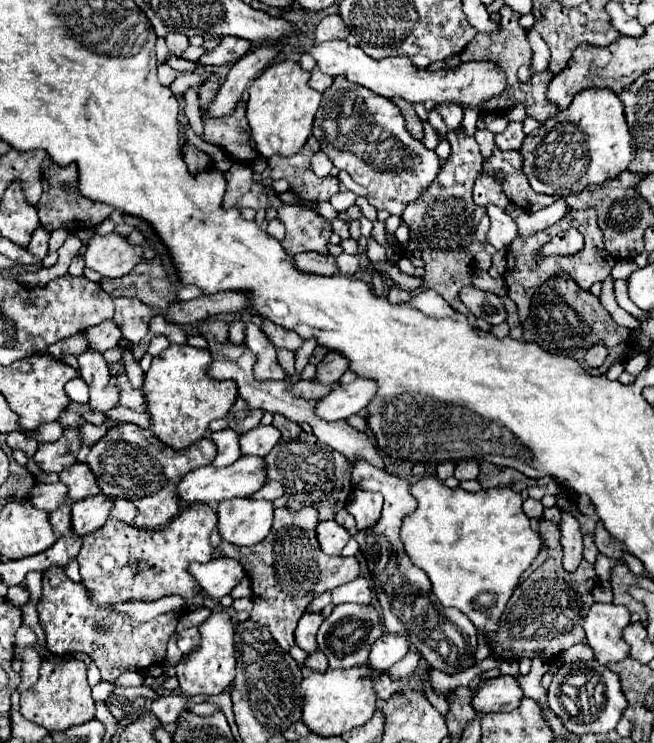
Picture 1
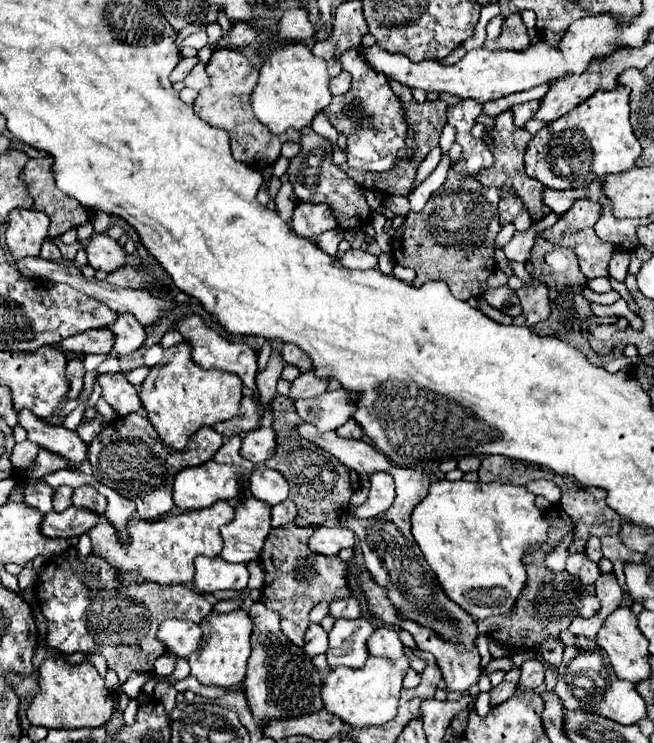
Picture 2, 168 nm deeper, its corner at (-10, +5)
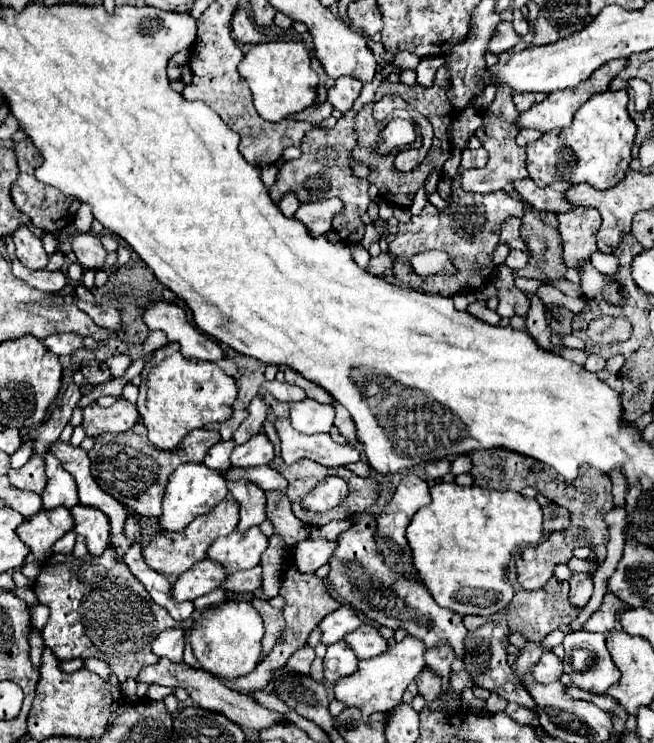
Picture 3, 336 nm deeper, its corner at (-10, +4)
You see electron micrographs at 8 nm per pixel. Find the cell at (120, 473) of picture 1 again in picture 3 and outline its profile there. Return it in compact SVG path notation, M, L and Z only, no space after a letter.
M136 422L132 430L120 432L120 434L100 434L96 436L94 448L88 452L92 460L92 476L100 484L102 490L118 498L122 504L138 512L140 516L160 516L162 510L162 496L168 484L170 474L182 464L182 462L202 462L208 448L220 442L220 434L216 430L192 430L184 442L178 446L178 450L164 452L152 446L152 442L146 436L146 428L142 422Z

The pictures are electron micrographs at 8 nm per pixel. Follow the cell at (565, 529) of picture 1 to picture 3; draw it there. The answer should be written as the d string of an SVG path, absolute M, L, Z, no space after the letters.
M572 572L572 578L568 582L570 582L570 602L574 606L586 606L592 596L592 588L594 588L590 574Z

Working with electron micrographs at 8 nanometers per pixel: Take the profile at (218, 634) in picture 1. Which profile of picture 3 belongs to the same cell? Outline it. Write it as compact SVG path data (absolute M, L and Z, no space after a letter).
M228 600L220 606L208 606L194 618L190 630L192 652L200 666L220 680L232 680L248 676L260 658L260 640L264 636L264 626L260 614L246 600Z

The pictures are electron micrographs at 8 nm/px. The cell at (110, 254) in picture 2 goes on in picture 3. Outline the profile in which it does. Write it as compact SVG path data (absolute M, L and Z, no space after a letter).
M90 232L76 234L72 238L72 252L76 254L76 260L88 270L100 270L106 262L106 256L108 256L100 238Z

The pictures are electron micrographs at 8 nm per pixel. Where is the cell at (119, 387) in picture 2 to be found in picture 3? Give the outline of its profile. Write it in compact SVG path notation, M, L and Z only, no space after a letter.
M122 396L108 408L102 408L96 403L83 409L82 426L88 436L100 436L104 432L124 432L132 428L140 420L136 404L124 400Z

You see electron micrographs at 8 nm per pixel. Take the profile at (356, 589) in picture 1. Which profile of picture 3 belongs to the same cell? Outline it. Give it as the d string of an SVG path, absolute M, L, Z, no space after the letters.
M342 604L338 610L328 614L328 618L324 618L324 622L320 622L322 642L326 646L334 644L334 642L342 640L344 634L350 634L352 630L356 630L360 624L362 624L362 620L358 618L358 614L348 604Z

